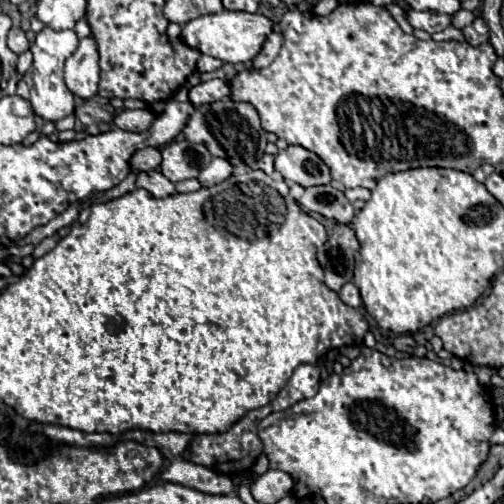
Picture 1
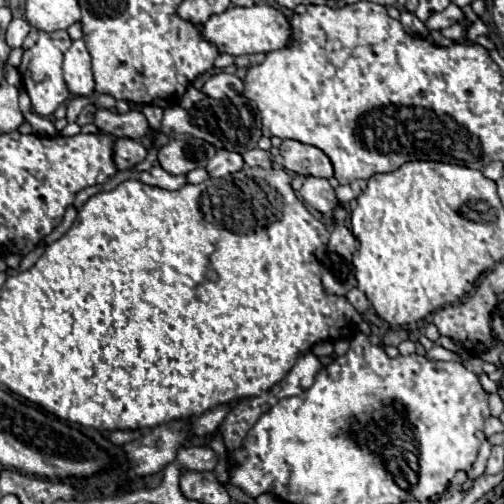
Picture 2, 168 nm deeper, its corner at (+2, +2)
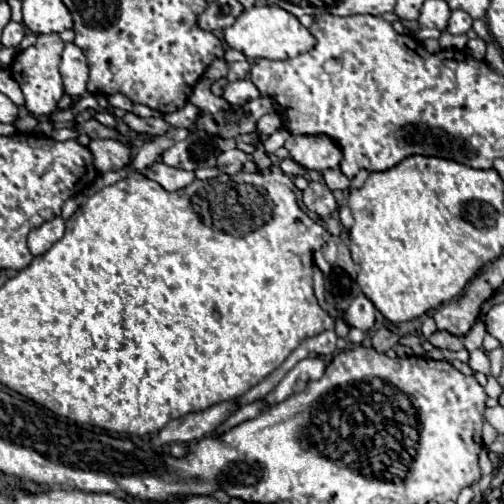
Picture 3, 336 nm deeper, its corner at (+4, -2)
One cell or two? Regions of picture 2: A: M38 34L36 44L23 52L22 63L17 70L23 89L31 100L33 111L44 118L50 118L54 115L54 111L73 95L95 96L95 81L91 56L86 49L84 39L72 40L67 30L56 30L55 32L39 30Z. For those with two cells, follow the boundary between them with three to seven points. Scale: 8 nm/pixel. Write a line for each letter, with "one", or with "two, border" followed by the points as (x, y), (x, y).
A: two, border (73, 40), (63, 53), (61, 66), (63, 80), (72, 95)

